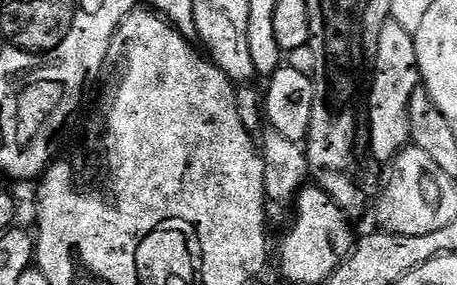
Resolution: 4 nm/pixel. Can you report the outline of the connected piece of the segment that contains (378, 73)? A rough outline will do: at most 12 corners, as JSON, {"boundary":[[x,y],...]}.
{"boundary":[[413,34],[373,35],[370,150],[389,164],[410,142],[420,88]]}

